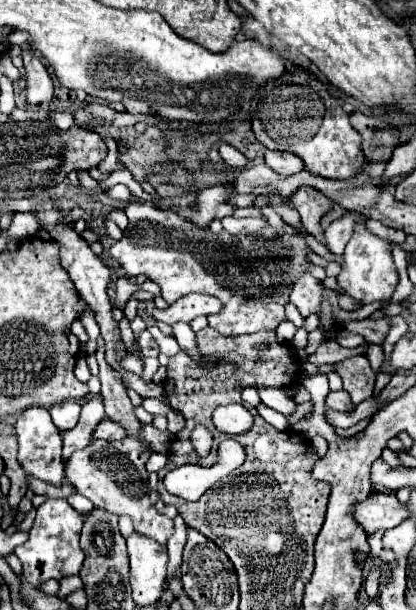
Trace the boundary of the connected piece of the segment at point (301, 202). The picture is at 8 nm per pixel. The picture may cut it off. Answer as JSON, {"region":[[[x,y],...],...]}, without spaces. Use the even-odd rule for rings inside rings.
{"region":[[[298,187],[298,191],[294,191],[294,195],[288,201],[300,213],[304,229],[308,233],[312,233],[320,243],[324,243],[324,239],[322,239],[324,229],[320,227],[320,217],[332,211],[332,201],[314,187],[312,189],[310,187]]]}

